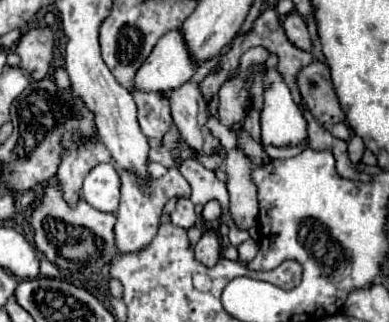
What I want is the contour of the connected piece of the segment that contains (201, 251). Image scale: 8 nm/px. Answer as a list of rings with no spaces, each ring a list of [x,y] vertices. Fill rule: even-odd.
[[[209,230],[201,236],[201,240],[195,244],[195,260],[203,266],[211,268],[219,260],[219,236],[215,230]]]

